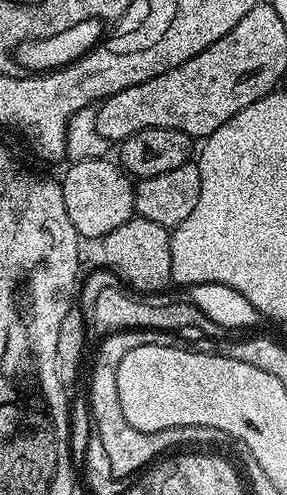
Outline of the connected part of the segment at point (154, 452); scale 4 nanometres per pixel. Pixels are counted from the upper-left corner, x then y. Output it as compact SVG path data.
M104 347L104 355L98 356L100 356L100 367L90 367L92 380L88 383L88 403L92 406L92 427L98 437L102 439L103 448L110 457L114 473L118 476L132 477L135 471L143 472L153 460L164 455L160 447L164 448L166 453L171 452L172 449L168 443L172 443L172 439L192 439L194 433L186 431L183 427L171 427L165 431L134 429L134 425L130 425L130 421L126 421L126 417L122 413L122 405L118 401L116 370L118 365L122 365L124 347Z

